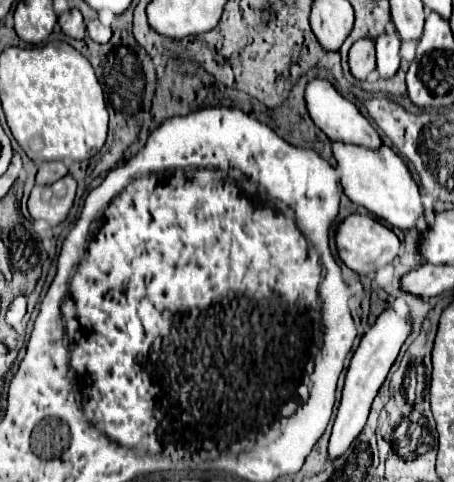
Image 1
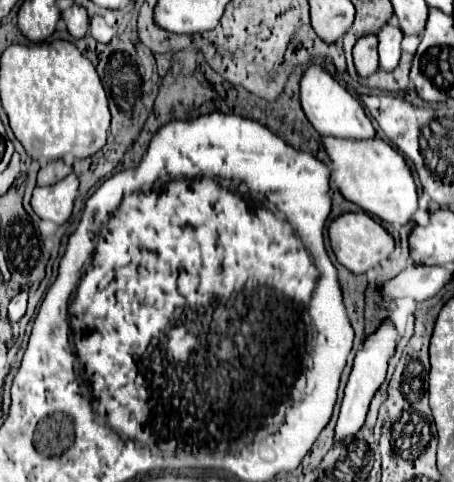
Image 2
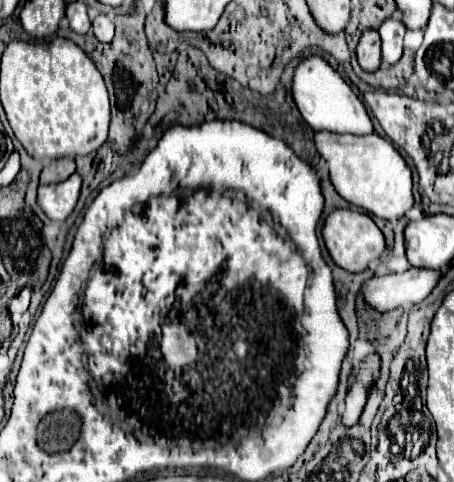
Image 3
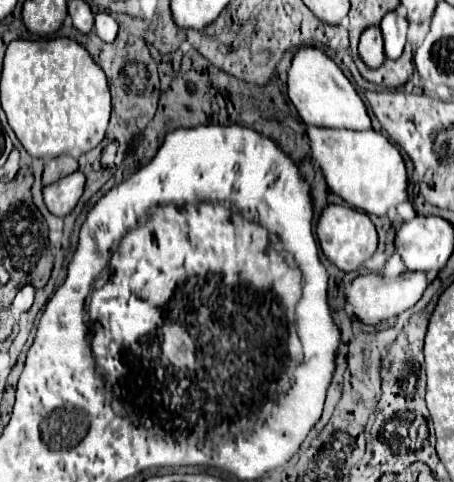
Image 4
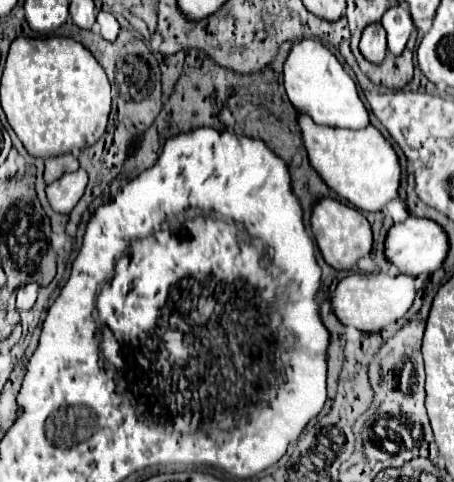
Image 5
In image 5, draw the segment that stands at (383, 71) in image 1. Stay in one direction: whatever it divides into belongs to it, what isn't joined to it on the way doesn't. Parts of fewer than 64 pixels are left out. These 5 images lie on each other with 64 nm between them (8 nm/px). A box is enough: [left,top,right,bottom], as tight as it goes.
[382,6,412,56]

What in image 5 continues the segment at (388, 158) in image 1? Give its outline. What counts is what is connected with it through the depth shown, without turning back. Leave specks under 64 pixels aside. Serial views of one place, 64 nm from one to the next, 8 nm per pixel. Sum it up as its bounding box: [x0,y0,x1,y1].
[298,114,402,212]

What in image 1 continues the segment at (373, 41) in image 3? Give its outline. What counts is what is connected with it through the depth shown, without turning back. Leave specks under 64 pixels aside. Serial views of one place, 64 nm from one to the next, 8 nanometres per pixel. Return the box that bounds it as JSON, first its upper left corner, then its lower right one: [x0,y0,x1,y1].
[348,40,376,80]

